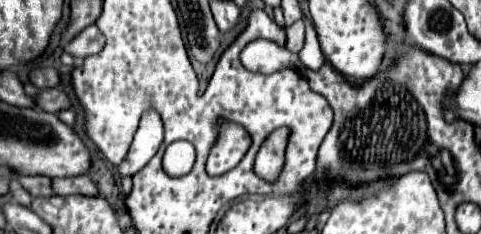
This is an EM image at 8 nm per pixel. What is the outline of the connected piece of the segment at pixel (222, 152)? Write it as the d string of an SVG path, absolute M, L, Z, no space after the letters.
M227 123L221 127L223 129L219 133L219 139L213 145L209 159L207 159L207 173L211 177L231 171L243 159L243 155L249 149L249 143L251 143L251 137L239 125Z

